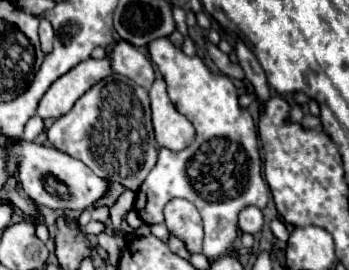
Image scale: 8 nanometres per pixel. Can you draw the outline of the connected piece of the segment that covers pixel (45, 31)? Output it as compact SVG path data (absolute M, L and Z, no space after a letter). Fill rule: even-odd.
M40 18L40 46L44 54L52 52L52 38L54 38L54 32L50 22L46 18Z

